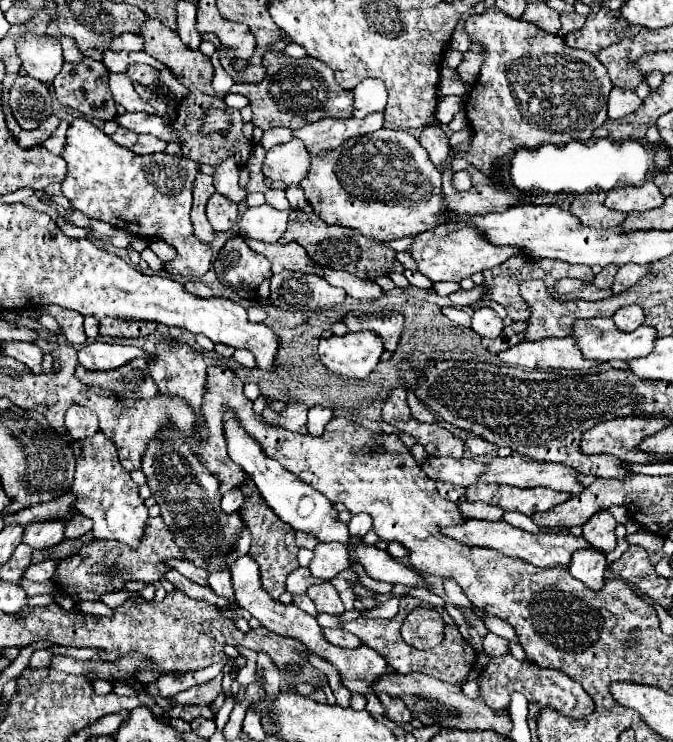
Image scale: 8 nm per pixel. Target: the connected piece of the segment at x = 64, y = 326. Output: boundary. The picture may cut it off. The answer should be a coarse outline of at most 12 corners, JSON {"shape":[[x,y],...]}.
{"shape":[[57,304],[39,306],[57,320],[67,342],[85,344],[83,316]]}

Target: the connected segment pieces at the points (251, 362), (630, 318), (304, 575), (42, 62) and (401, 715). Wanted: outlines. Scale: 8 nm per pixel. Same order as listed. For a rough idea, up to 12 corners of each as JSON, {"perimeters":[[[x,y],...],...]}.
{"perimeters":[[[235,350],[233,358],[241,366],[255,368],[255,358],[249,350]],[[625,306],[613,316],[621,332],[639,328],[645,320],[641,306]],[[297,568],[287,578],[287,592],[305,594],[321,580],[307,568]],[[25,32],[17,56],[25,72],[51,82],[65,62],[59,40]],[[379,692],[379,700],[391,720],[411,722],[411,710],[401,698]]]}

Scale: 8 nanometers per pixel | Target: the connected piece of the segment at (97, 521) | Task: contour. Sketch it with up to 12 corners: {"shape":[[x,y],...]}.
{"shape":[[73,440],[71,492],[97,540],[135,550],[149,514],[115,442]]}

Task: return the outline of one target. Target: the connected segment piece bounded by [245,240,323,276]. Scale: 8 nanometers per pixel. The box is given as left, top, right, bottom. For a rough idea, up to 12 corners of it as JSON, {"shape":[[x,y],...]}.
{"shape":[[265,244],[247,246],[271,262],[271,272],[297,270],[323,276],[303,246]]}

